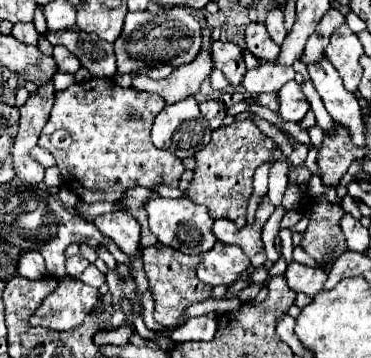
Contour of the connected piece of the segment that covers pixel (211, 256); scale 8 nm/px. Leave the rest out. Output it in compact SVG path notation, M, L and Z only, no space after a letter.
M217 242L209 252L201 256L201 262L197 266L197 276L201 282L209 286L229 286L235 282L235 278L249 270L249 258L241 252L237 246L229 246L225 242Z

